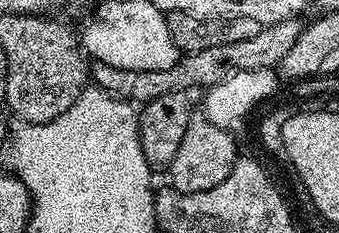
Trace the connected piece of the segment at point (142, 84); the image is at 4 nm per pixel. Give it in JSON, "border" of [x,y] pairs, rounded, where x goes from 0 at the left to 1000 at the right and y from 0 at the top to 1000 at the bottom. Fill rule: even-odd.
{"border":[[[885,82],[820,90],[805,116],[770,116],[752,159],[729,176],[690,176],[678,193],[631,193],[619,210],[569,219],[546,232],[519,275],[490,279],[463,305],[398,305],[395,296],[336,296],[336,279],[283,270],[277,288],[277,356],[304,391],[324,395],[345,425],[366,425],[392,451],[440,442],[454,416],[478,416],[478,399],[504,391],[552,395],[555,373],[611,382],[637,356],[658,356],[664,330],[705,305],[776,305],[817,283],[867,210],[867,176],[879,176],[891,99]]]}

